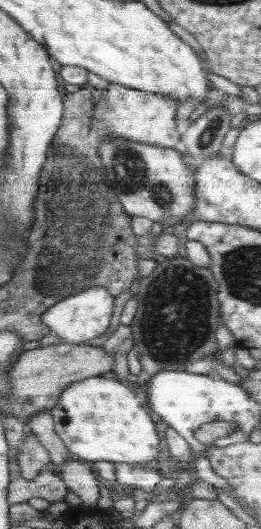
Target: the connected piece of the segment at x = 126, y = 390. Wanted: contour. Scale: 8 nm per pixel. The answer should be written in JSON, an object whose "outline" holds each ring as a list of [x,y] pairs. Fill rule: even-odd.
{"outline":[[[100,376],[75,381],[61,391],[50,413],[56,433],[73,457],[91,465],[98,460],[153,465],[157,462],[159,436],[155,422],[134,386],[126,381]]]}

